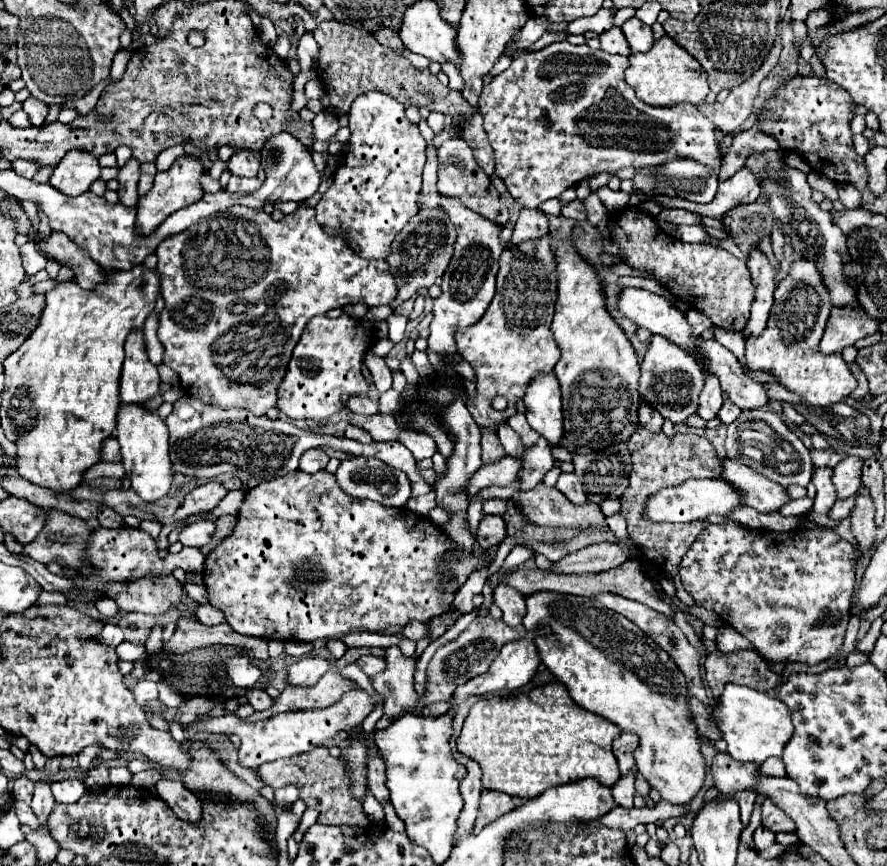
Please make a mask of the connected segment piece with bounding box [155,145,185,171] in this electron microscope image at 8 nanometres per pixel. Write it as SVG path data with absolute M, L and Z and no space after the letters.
M175 145L175 147L171 147L171 149L165 149L159 157L157 157L157 161L155 161L155 165L157 165L157 171L167 171L179 157L183 157L185 155L185 151L183 151L183 147L181 145Z

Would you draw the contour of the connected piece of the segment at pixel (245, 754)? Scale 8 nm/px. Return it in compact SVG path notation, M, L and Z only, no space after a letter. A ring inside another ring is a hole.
M353 689L339 703L335 703L329 709L315 709L315 711L299 711L299 713L281 713L271 719L259 721L259 723L243 723L237 715L223 715L217 719L209 721L194 722L191 729L187 731L188 737L193 737L197 731L209 731L212 733L224 733L227 735L239 735L241 747L239 747L239 765L257 769L263 763L283 759L283 757L293 757L305 751L311 751L319 747L321 743L325 745L331 741L337 733L347 731L351 727L357 727L365 721L365 717L377 707L383 705L383 695L369 695L363 689Z

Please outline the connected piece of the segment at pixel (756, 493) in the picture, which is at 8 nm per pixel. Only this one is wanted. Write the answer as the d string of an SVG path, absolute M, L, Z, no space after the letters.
M723 459L721 463L723 481L731 483L731 487L735 487L739 495L743 495L745 505L761 513L769 513L781 509L789 501L789 495L783 487L771 483L771 479L763 479L763 475L751 471L751 467L747 467L745 463L735 463L733 459Z

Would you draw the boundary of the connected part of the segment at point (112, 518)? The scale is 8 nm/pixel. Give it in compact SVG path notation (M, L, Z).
M101 507L101 511L99 511L99 525L105 525L105 527L119 527L119 525L123 525L123 519L121 519L113 509Z

